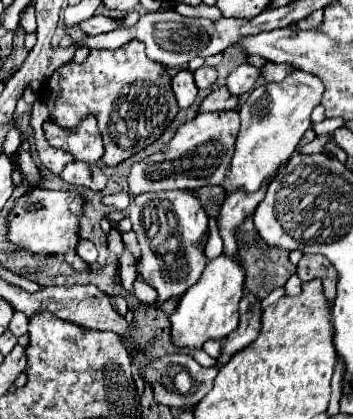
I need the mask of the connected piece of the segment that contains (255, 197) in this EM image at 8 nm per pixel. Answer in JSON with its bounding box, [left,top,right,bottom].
[217,187,265,255]

